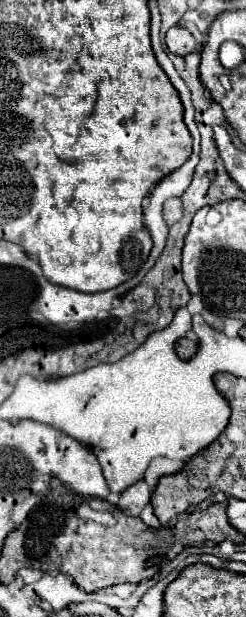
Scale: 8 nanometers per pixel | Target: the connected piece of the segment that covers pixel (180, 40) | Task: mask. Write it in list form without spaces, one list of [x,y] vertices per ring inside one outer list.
[[[175,25],[167,31],[167,37],[165,37],[165,43],[167,43],[167,49],[175,55],[189,55],[195,47],[195,39],[193,35],[183,27],[183,25]]]

